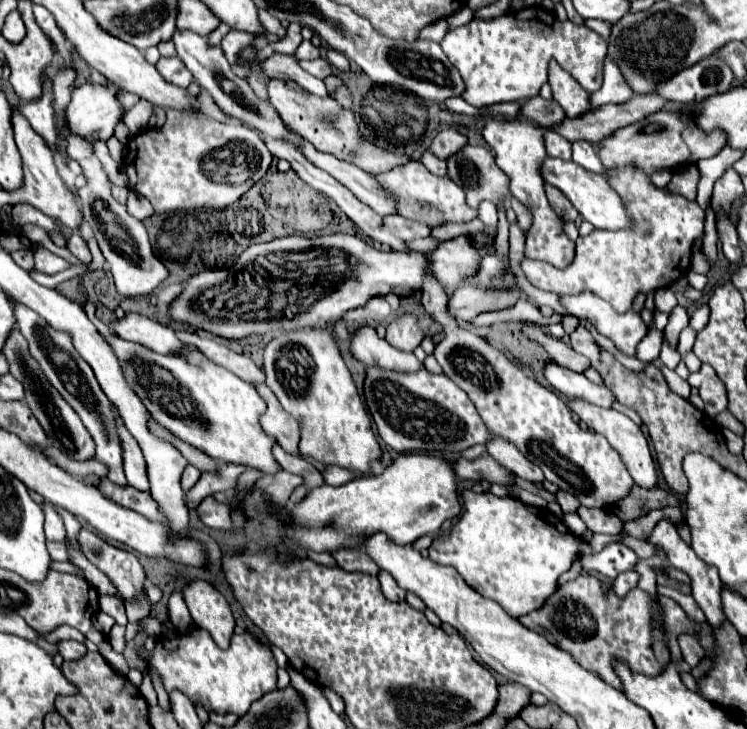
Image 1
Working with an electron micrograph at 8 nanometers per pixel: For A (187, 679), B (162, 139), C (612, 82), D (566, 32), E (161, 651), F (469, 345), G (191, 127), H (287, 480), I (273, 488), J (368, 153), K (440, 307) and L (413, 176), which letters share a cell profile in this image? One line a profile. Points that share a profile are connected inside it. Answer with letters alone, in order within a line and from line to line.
A E
B G
C
D
F K
H I
J
L

